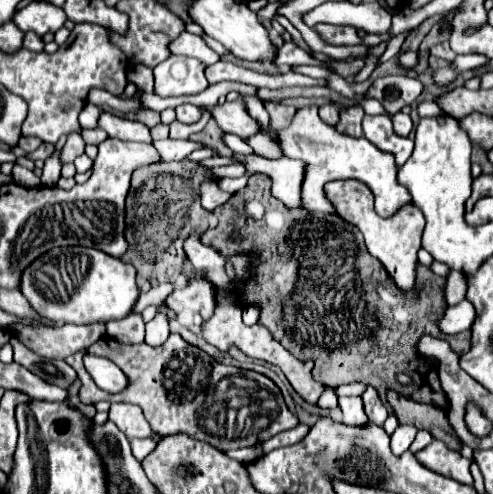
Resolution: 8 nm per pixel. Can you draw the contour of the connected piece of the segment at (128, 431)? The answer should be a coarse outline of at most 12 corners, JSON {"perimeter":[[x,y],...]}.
{"perimeter":[[112,404],[108,418],[128,440],[154,438],[134,404]]}

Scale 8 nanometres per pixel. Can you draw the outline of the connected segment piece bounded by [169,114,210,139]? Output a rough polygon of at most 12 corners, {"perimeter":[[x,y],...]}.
{"perimeter":[[208,116],[191,125],[173,121],[169,126],[172,139],[188,139],[206,126]]}

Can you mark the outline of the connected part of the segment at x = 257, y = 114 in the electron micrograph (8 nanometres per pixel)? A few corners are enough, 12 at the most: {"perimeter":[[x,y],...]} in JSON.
{"perimeter":[[242,96],[250,116],[268,128],[268,112],[256,96]]}

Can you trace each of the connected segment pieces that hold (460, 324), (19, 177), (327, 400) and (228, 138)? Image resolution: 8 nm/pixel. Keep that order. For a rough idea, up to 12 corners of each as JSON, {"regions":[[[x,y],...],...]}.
{"regions":[[[464,300],[446,310],[440,330],[458,334],[472,328],[476,310]],[[14,164],[12,176],[24,187],[41,185],[33,171]],[[324,386],[324,396],[320,396],[320,408],[334,408],[336,392]],[[223,136],[225,144],[234,152],[254,155],[253,149],[240,137]]]}

